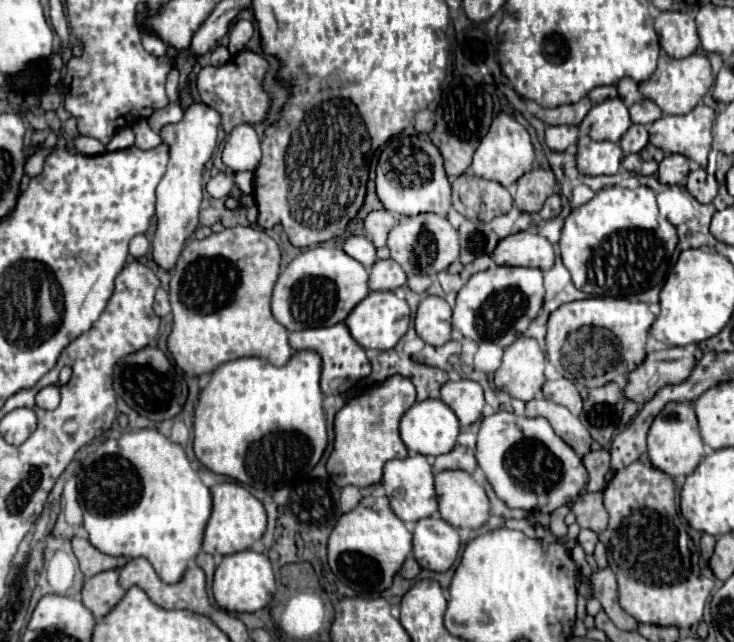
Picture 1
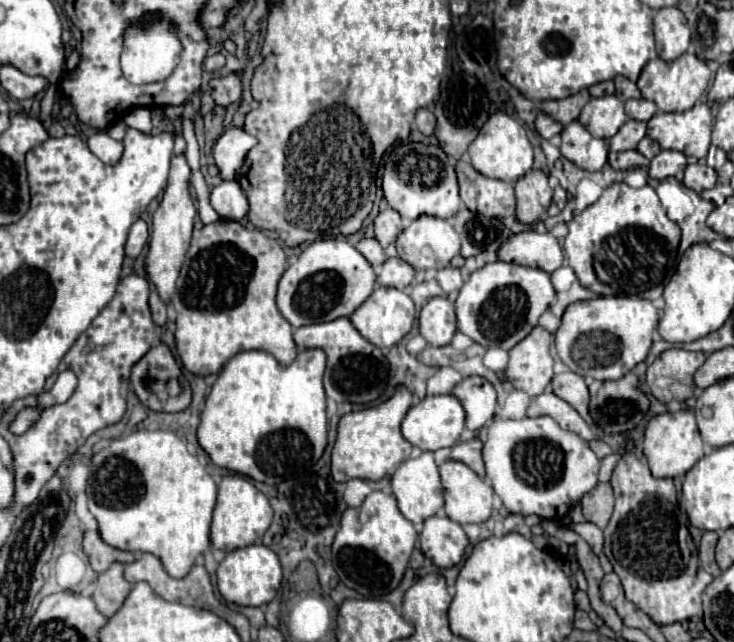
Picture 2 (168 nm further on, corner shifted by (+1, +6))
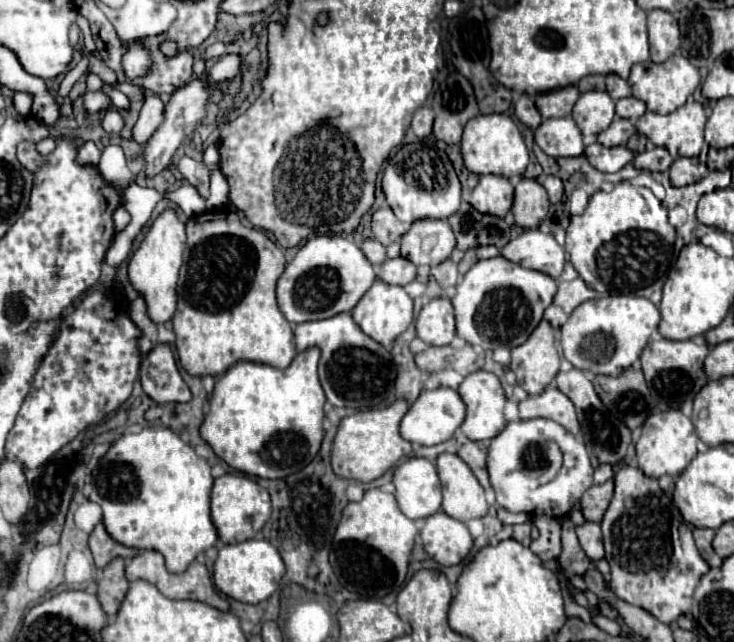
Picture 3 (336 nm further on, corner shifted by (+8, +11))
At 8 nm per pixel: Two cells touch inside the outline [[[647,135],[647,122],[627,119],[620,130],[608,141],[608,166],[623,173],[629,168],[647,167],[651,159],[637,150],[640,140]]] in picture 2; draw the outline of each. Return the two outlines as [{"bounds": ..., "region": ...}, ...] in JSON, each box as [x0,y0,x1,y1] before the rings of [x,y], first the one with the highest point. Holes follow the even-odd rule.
[{"bounds":[608,119,647,152],"region":[[[627,119],[620,130],[608,141],[609,151],[623,152],[623,150],[637,149],[640,140],[647,135],[647,122]]]},{"bounds":[608,150,651,173],"region":[[[623,150],[623,152],[609,151],[608,166],[614,171],[623,173],[629,168],[647,167],[651,159],[646,158],[639,150]]]}]

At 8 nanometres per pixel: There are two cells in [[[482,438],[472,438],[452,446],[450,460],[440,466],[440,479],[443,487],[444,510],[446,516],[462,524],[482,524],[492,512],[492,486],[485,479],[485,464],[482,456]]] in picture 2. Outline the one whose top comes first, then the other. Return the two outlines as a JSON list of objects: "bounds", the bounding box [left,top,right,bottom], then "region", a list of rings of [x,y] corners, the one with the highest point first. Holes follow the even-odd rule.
[{"bounds":[450,438,485,479],"region":[[[472,438],[468,442],[460,442],[452,446],[450,460],[456,460],[466,464],[480,478],[485,479],[485,464],[482,456],[483,440],[482,438]]]},{"bounds":[440,460,492,524],"region":[[[448,460],[440,466],[446,516],[462,524],[482,524],[492,512],[492,486],[466,464]]]}]

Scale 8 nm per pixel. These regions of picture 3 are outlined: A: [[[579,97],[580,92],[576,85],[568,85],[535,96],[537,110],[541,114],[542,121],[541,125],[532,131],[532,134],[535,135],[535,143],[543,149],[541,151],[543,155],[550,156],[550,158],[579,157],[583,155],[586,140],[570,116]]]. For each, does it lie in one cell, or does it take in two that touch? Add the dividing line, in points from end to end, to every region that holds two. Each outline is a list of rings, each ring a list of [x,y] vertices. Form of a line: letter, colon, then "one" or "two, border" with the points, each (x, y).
A: two, border (569, 116), (555, 117), (542, 118)

